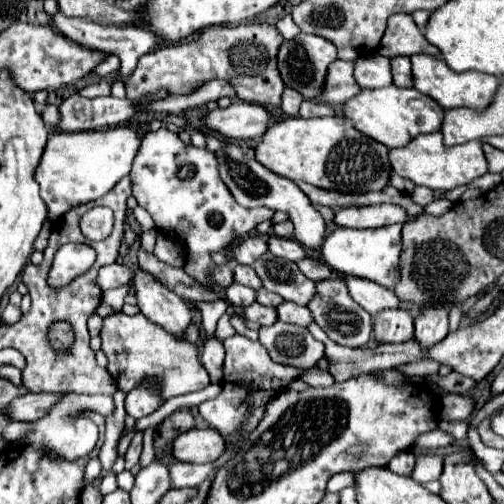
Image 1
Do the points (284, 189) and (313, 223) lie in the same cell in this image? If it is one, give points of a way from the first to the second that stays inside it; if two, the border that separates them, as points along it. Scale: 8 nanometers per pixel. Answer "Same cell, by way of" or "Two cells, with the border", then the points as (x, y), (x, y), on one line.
Same cell, by way of (301, 208)

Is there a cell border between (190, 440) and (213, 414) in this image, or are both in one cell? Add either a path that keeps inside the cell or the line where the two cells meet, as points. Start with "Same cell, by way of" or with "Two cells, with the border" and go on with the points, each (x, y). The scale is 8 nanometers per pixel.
Two cells, with the border (177, 462), (188, 464), (215, 462), (223, 454), (225, 442), (221, 435), (218, 434), (218, 431), (211, 428)

